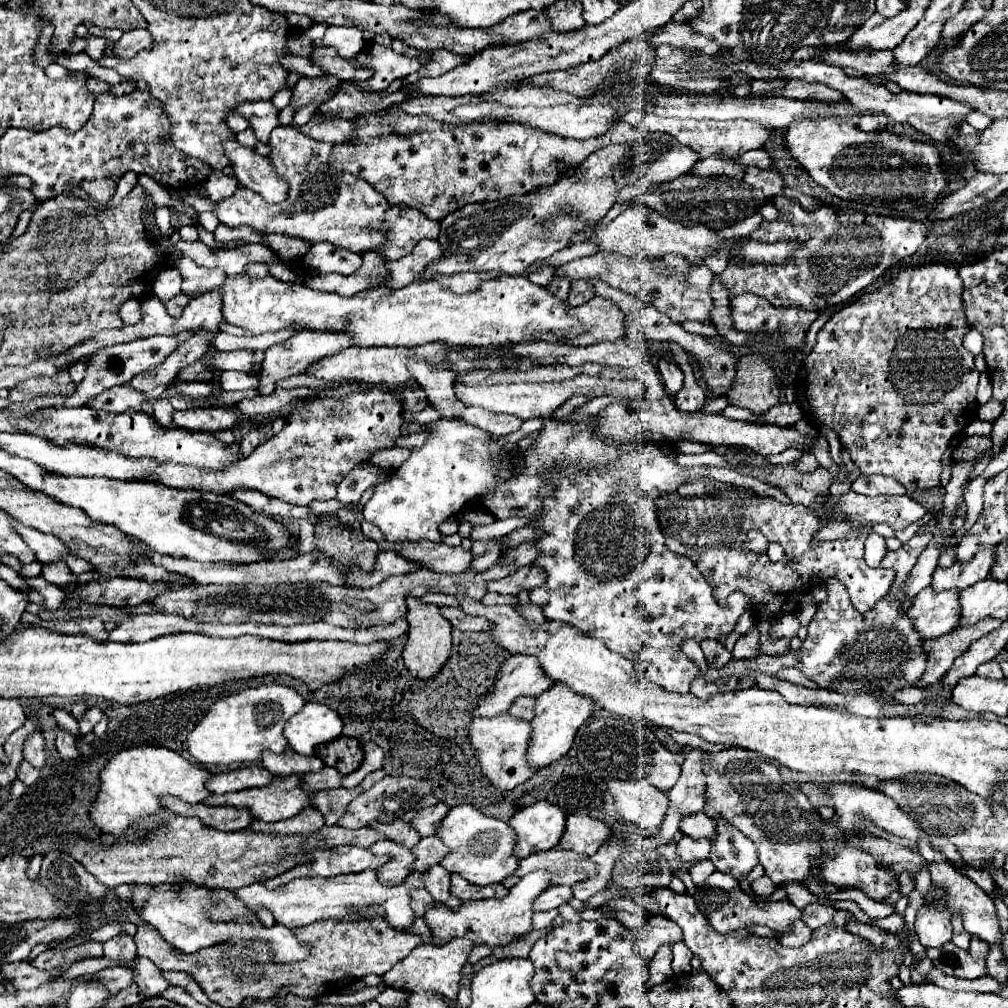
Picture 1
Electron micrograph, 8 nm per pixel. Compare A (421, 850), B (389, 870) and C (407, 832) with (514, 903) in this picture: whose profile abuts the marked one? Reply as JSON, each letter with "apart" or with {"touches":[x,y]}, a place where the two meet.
{"A":"apart","B":"apart","C":"apart"}

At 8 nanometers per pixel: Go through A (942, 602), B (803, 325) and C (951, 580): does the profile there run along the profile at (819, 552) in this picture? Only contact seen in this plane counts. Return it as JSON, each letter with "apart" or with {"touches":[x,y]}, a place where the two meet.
{"A":"apart","B":"apart","C":"apart"}

